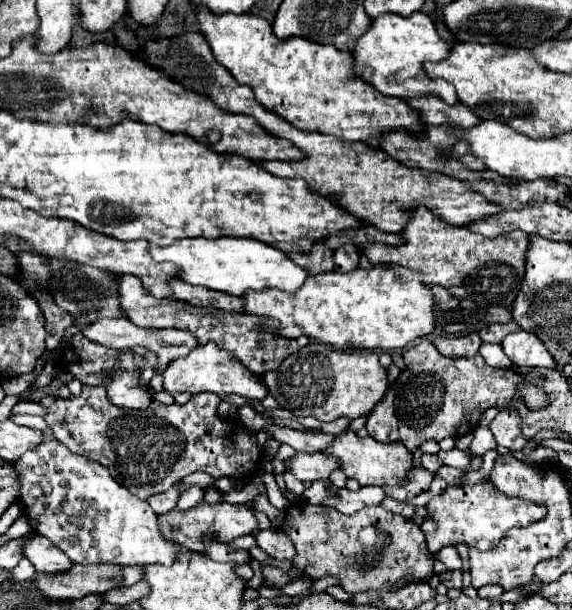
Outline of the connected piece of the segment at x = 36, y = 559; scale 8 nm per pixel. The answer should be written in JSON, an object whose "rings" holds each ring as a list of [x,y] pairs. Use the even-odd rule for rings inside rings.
{"rings":[[[33,534],[29,540],[23,542],[23,554],[25,558],[29,558],[37,572],[45,574],[65,572],[69,566],[73,566],[73,562],[65,558],[65,554],[61,554],[61,550],[57,550],[57,546],[53,546],[41,534]]]}

